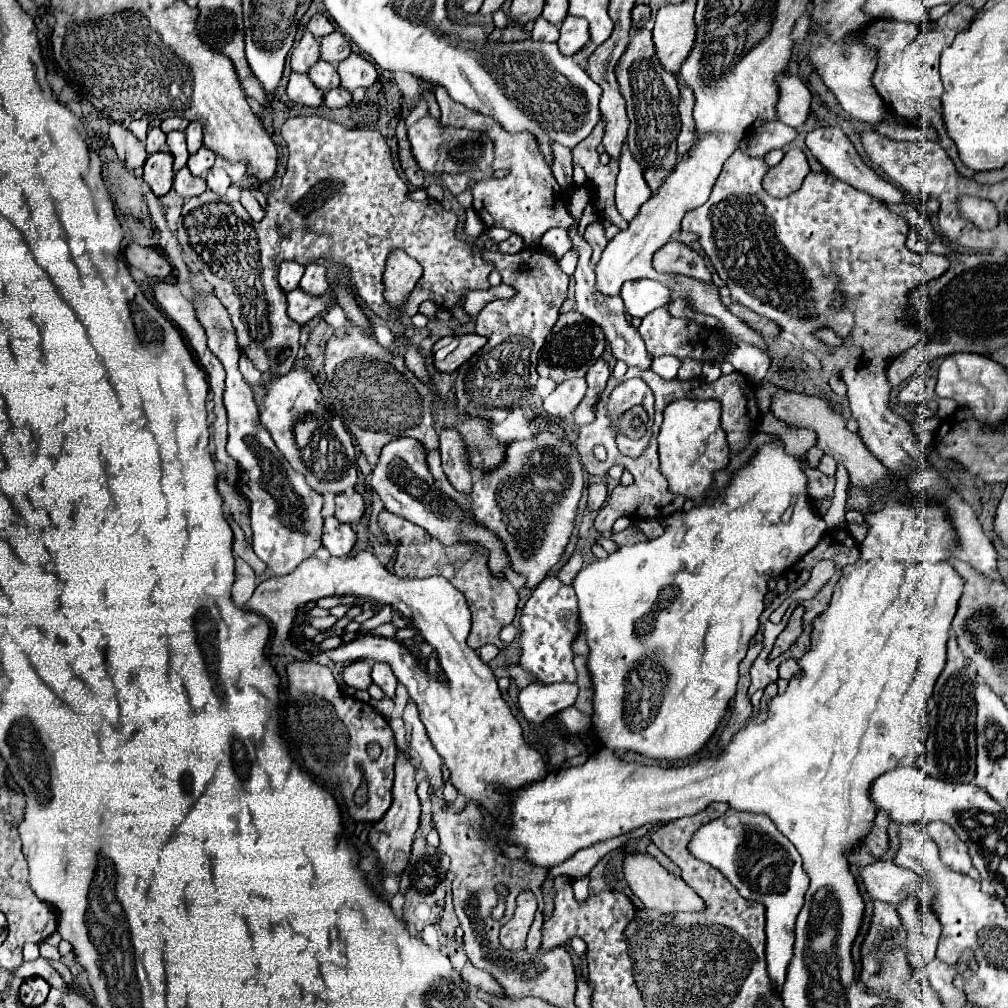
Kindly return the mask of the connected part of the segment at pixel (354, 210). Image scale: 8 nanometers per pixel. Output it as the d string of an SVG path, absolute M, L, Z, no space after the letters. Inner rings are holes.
M297 116L289 118L281 126L281 136L289 148L287 174L283 176L279 192L273 192L267 198L267 214L261 222L251 220L239 202L229 202L225 196L217 196L211 190L197 198L185 200L181 218L177 222L177 238L183 246L183 252L199 268L203 278L213 286L215 296L229 312L241 350L261 372L289 372L299 352L301 326L287 316L285 292L277 282L279 264L283 260L309 264L319 258L325 258L333 264L339 264L347 270L349 286L353 286L355 294L363 298L363 302L383 320L401 322L403 316L415 316L419 304L425 300L431 300L437 306L451 310L453 318L459 324L467 324L471 320L459 306L459 300L471 290L487 290L491 286L487 276L495 268L493 264L483 260L481 248L475 250L473 242L465 242L455 236L457 216L451 210L447 212L441 202L413 202L407 198L409 188L395 172L391 162L391 150L379 132L347 130L341 124L329 122L319 116ZM393 248L403 248L423 266L423 276L401 310L389 308L381 294L383 264Z

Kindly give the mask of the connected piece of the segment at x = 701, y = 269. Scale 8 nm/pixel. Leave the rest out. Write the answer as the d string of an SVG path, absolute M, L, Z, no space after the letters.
M667 242L653 256L653 268L663 274L679 274L687 278L701 280L705 284L713 284L711 272L707 270L703 258L681 242Z

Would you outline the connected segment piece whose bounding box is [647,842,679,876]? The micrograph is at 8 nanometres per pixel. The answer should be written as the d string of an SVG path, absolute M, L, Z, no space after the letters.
M653 842L647 846L647 852L649 852L651 856L655 856L655 858L657 858L657 860L667 868L667 870L671 870L673 874L677 874L677 876L679 876L679 868L677 868L677 866L673 866L673 862L671 862L671 860L669 860L669 858L667 858L667 856L665 856L665 854L663 854L663 852L653 844Z

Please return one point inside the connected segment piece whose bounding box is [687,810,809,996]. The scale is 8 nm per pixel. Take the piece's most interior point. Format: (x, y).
(747, 848)

